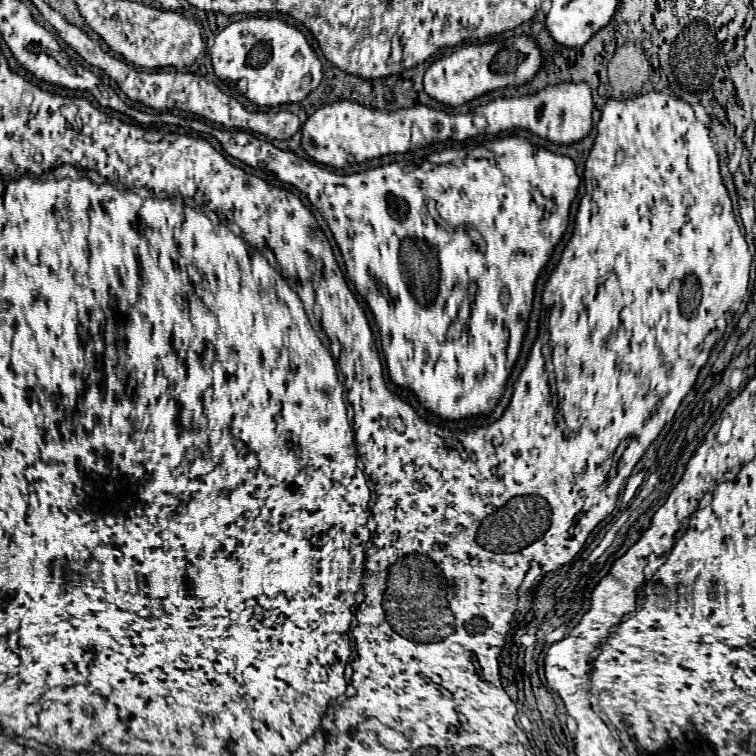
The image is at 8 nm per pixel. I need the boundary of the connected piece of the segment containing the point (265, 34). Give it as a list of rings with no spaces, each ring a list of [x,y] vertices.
[[[242,18],[226,26],[208,50],[220,80],[248,78],[248,100],[258,106],[280,106],[304,100],[322,80],[322,63],[306,36],[278,18]]]

